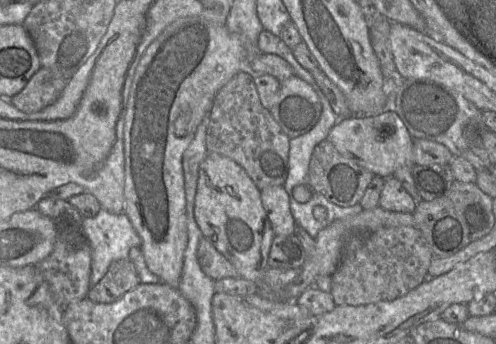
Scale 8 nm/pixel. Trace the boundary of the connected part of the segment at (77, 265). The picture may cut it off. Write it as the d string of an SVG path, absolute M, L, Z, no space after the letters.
M44 196L35 206L42 214L52 219L56 227L56 241L52 253L38 263L44 279L61 306L87 297L91 288L91 248L82 228L84 216L68 200Z

